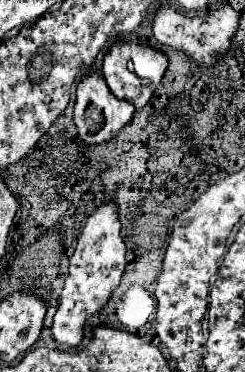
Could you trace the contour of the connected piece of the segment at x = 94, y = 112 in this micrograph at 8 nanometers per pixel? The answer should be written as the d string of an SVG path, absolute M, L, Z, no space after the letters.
M92 72L88 76L84 76L76 88L76 106L74 106L74 122L78 128L78 136L86 142L86 144L102 144L106 140L110 140L112 136L116 136L116 132L128 124L132 120L134 114L134 106L126 100L116 98L110 88L104 82L104 76L98 72Z

